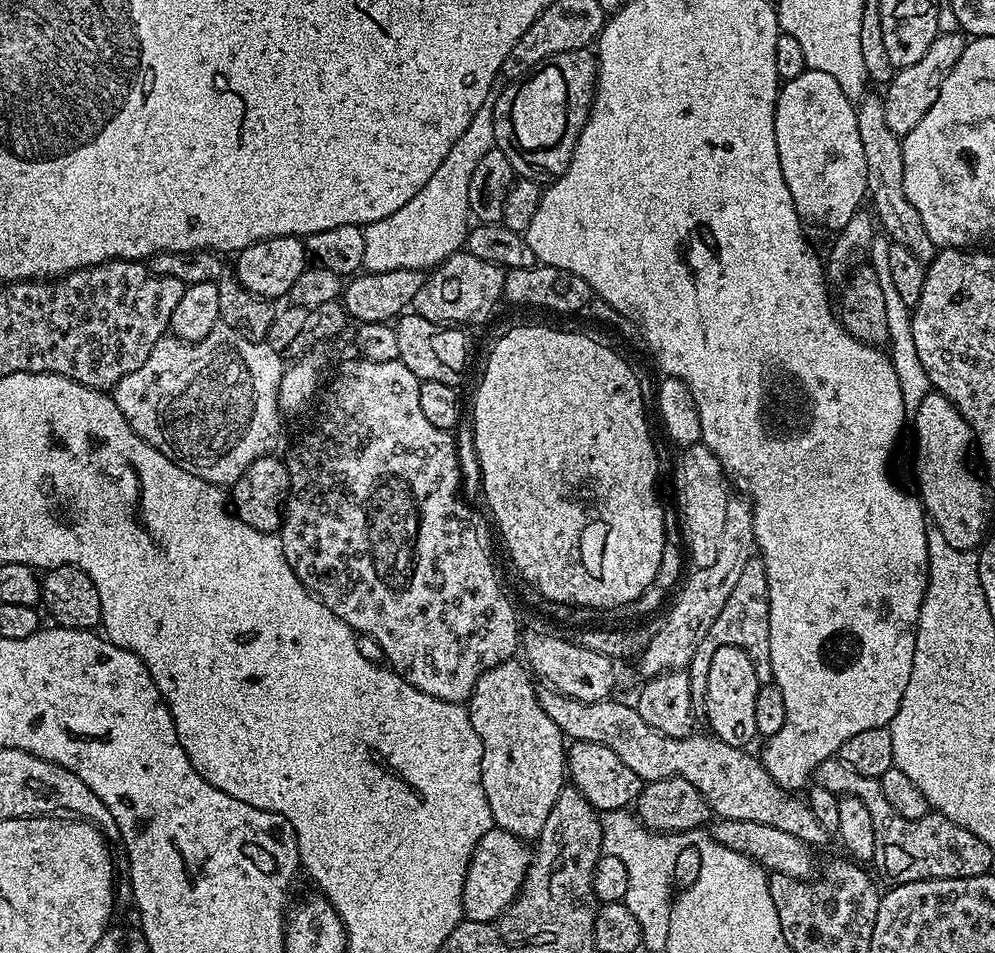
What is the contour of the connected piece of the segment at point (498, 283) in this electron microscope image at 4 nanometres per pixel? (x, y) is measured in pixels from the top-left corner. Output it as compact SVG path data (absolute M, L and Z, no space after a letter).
M461 250L448 257L443 264L439 265L425 279L424 285L418 294L414 294L412 308L415 315L426 318L435 324L447 324L449 326L469 326L484 320L496 308L496 303L501 303L504 295L504 274L505 269L499 268L496 264L482 262L482 258L474 258L467 250Z

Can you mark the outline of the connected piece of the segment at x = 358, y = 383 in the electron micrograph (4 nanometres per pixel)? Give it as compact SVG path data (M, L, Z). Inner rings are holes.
M355 358L356 360L348 360L340 368L340 373L333 378L328 384L328 389L323 389L324 401L320 404L320 413L316 416L316 428L312 428L286 455L286 463L288 465L288 473L290 474L290 486L288 487L288 502L284 506L284 518L282 527L278 533L282 542L282 550L286 554L286 562L290 562L290 570L294 570L294 574L304 583L310 591L316 595L330 610L334 610L334 614L338 614L338 618L342 618L342 622L346 622L352 627L352 631L361 635L374 638L378 642L378 646L382 646L384 651L383 659L390 665L392 671L397 672L406 682L410 682L410 686L414 686L418 690L422 690L422 694L430 694L430 698L438 698L446 702L454 702L455 704L464 704L468 697L472 695L474 686L478 682L478 678L486 670L490 670L494 666L498 666L503 660L511 660L517 655L518 645L521 643L522 635L516 629L516 612L512 609L512 604L508 601L508 596L504 593L504 588L500 585L500 580L496 577L496 568L492 565L492 560L488 557L488 552L484 549L484 544L480 541L480 532L476 529L476 524L472 521L472 512L466 505L460 501L460 460L456 457L456 444L452 441L453 433L446 428L438 426L430 426L430 421L426 419L426 414L422 414L422 402L418 399L418 390L420 389L420 379L413 374L412 371L403 364L400 359L394 362L370 362L363 358Z

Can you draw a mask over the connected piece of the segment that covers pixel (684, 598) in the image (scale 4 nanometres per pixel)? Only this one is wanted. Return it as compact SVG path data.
M744 494L729 495L726 502L726 519L718 541L718 554L714 562L710 562L710 566L689 571L688 581L687 576L683 581L684 589L682 584L675 593L676 605L669 610L664 625L661 623L657 627L654 638L650 638L650 646L646 646L646 650L638 656L640 672L644 678L687 669L687 664L692 659L697 659L700 639L704 637L706 630L710 630L710 626L714 626L714 618L722 614L722 606L726 606L742 569L745 568L746 562L753 560L756 551L752 502Z

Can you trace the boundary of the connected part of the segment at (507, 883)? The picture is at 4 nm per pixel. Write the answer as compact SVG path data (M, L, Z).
M489 827L488 832L478 842L466 870L466 882L462 894L464 919L490 922L508 911L519 896L520 889L524 887L524 879L532 857L533 853L525 841L501 828Z

